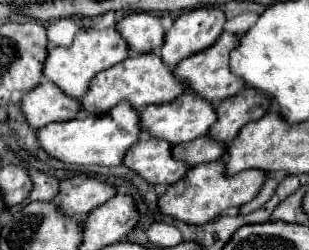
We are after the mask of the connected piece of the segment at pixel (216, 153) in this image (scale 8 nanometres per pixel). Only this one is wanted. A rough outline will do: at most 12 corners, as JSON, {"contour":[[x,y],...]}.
{"contour":[[208,134],[176,144],[174,156],[190,166],[220,160],[226,144]]}

